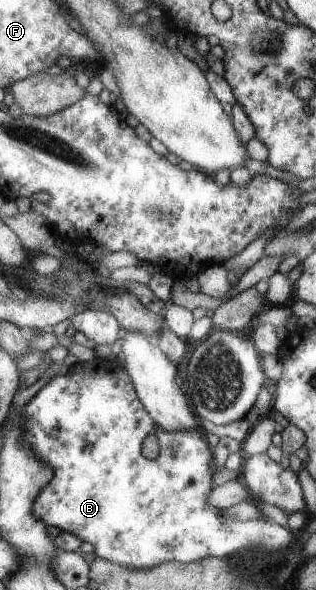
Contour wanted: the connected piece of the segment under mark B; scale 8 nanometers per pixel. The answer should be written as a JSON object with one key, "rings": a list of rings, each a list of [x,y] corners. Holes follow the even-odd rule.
{"rings":[[[97,357],[93,361],[87,363],[77,362],[65,375],[57,375],[51,379],[22,409],[26,410],[26,429],[28,440],[31,445],[38,451],[39,457],[43,457],[43,461],[51,463],[54,467],[54,479],[50,482],[43,493],[39,496],[38,501],[34,505],[35,517],[39,517],[46,522],[46,525],[57,527],[61,533],[72,533],[75,537],[79,537],[82,542],[91,543],[95,547],[95,556],[105,559],[129,569],[153,569],[157,565],[164,562],[177,561],[180,563],[192,563],[193,561],[203,560],[205,557],[221,557],[226,558],[230,554],[243,549],[260,549],[264,553],[281,552],[287,547],[295,547],[299,541],[299,533],[291,531],[289,528],[281,527],[275,522],[266,519],[257,519],[257,521],[239,521],[239,519],[227,519],[221,509],[211,506],[209,503],[211,494],[211,463],[213,463],[213,455],[209,449],[208,442],[203,433],[193,433],[193,431],[163,431],[159,429],[159,425],[154,423],[143,405],[137,398],[137,394],[131,379],[124,366],[121,366],[113,359],[103,359]],[[155,435],[155,439],[159,442],[160,453],[156,459],[146,459],[143,457],[142,444],[149,437]]]}

